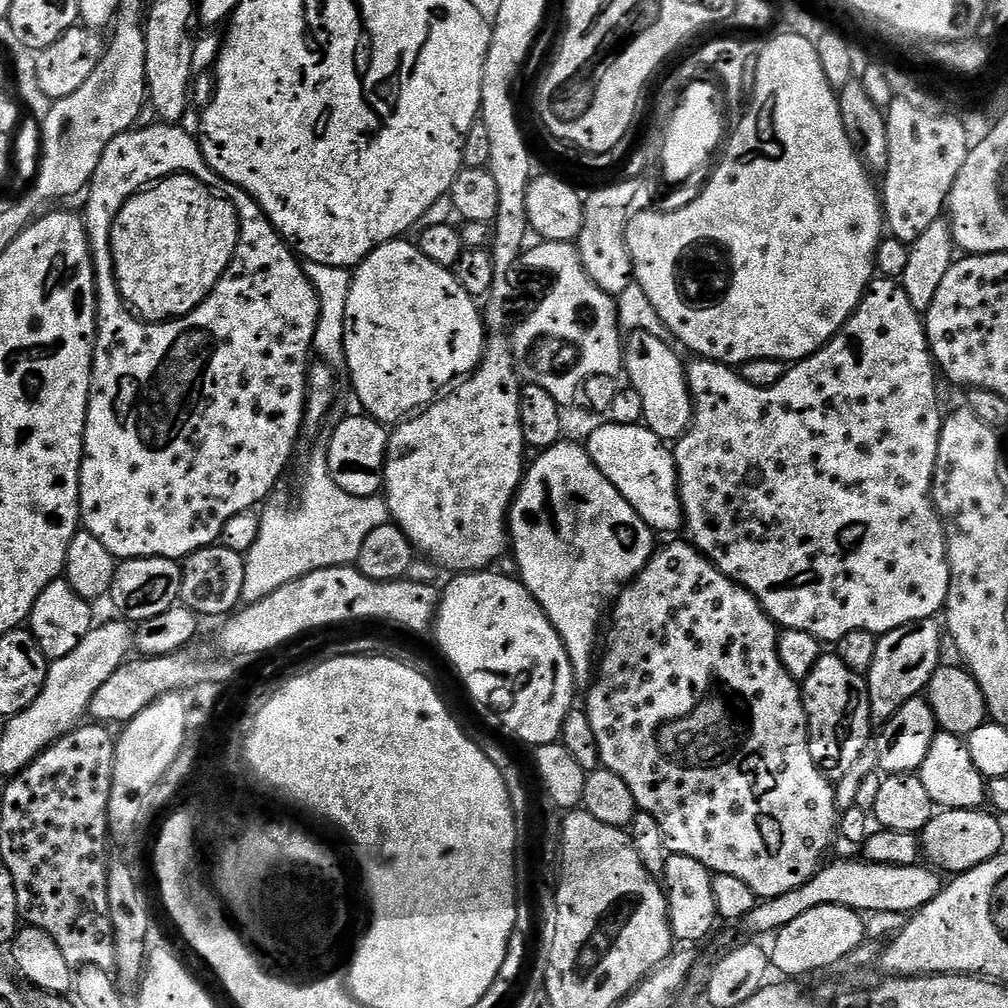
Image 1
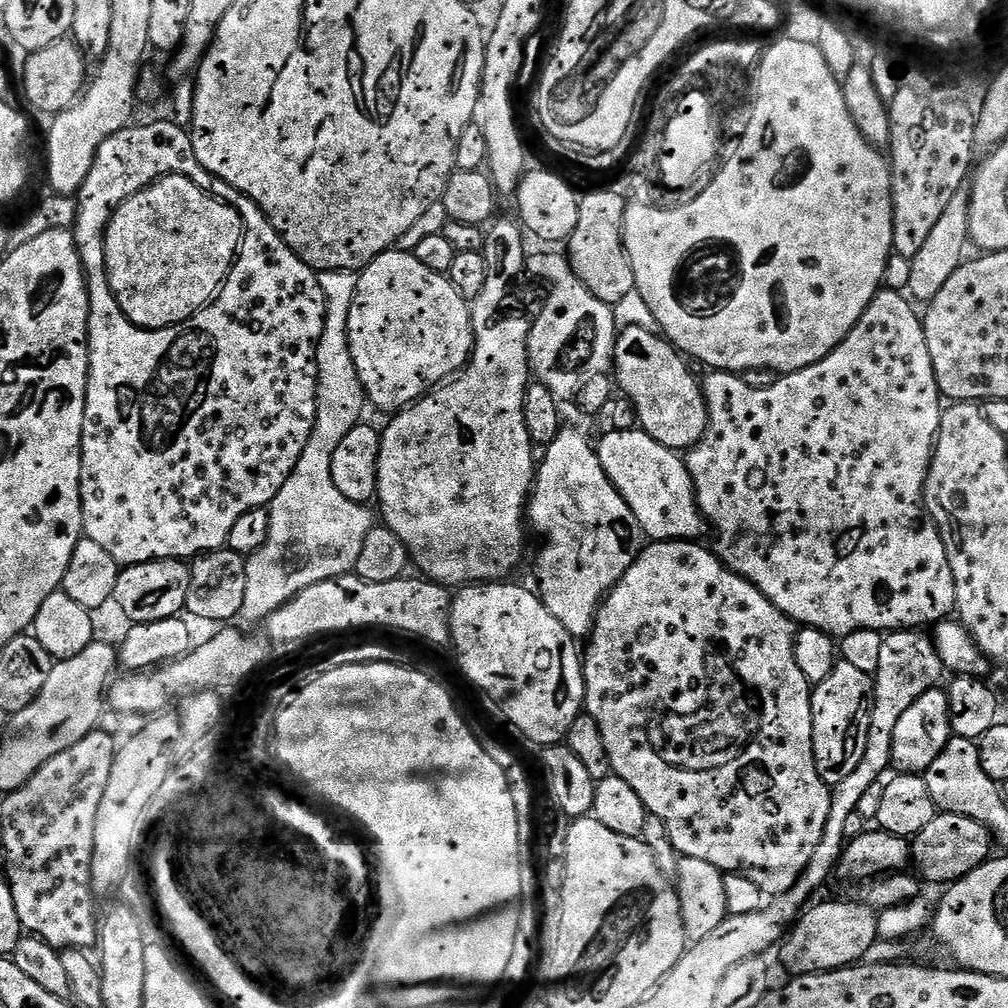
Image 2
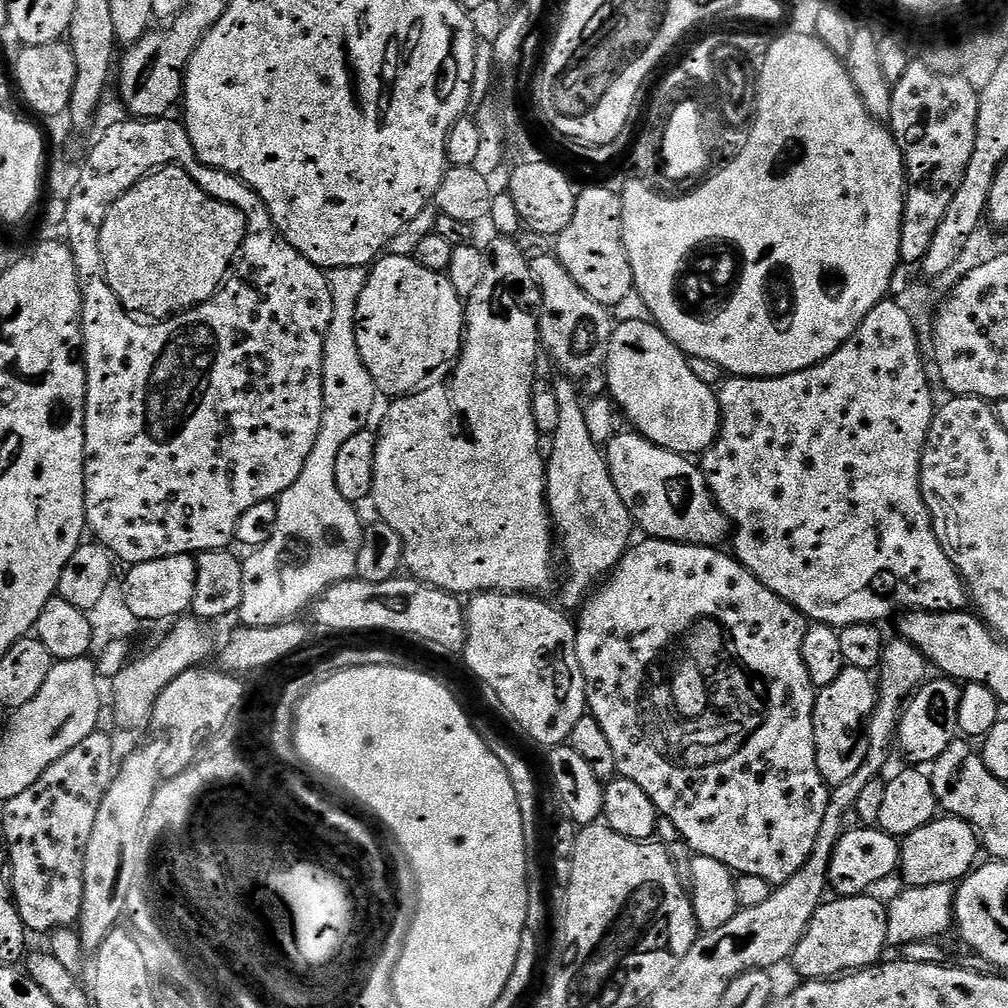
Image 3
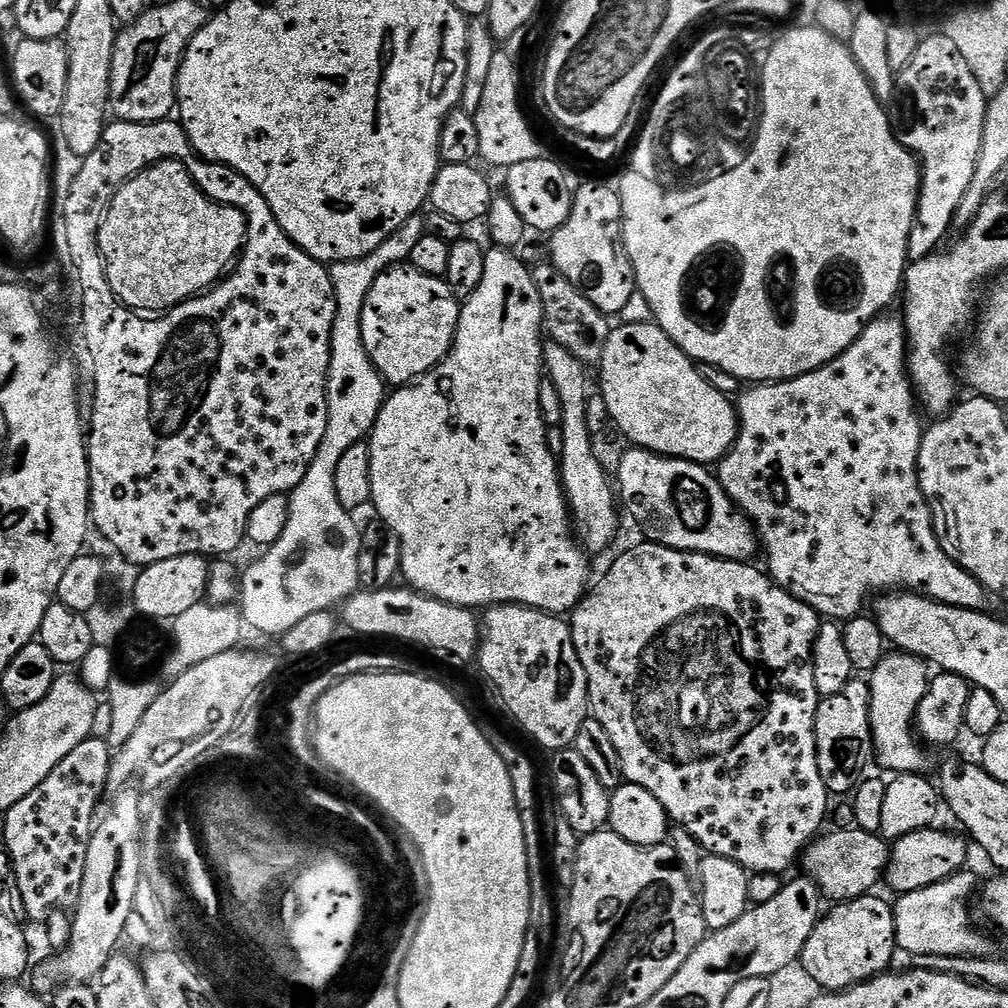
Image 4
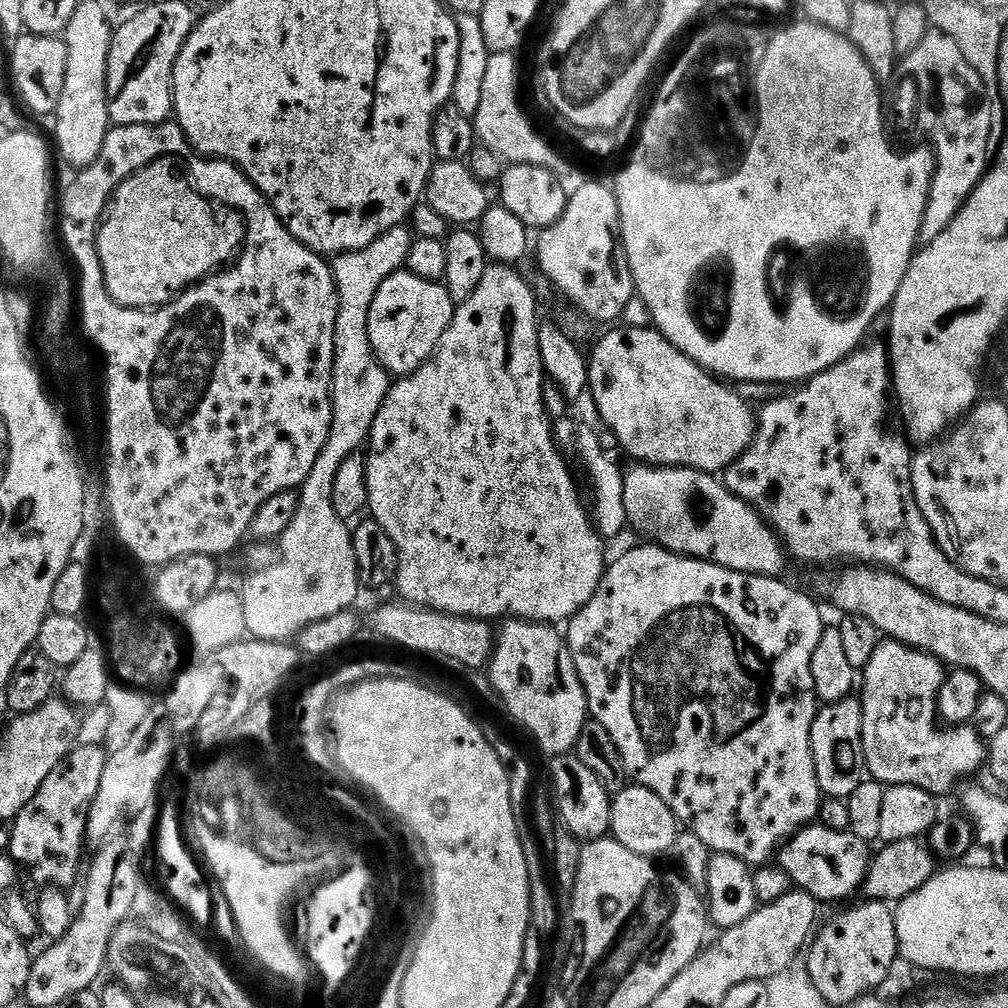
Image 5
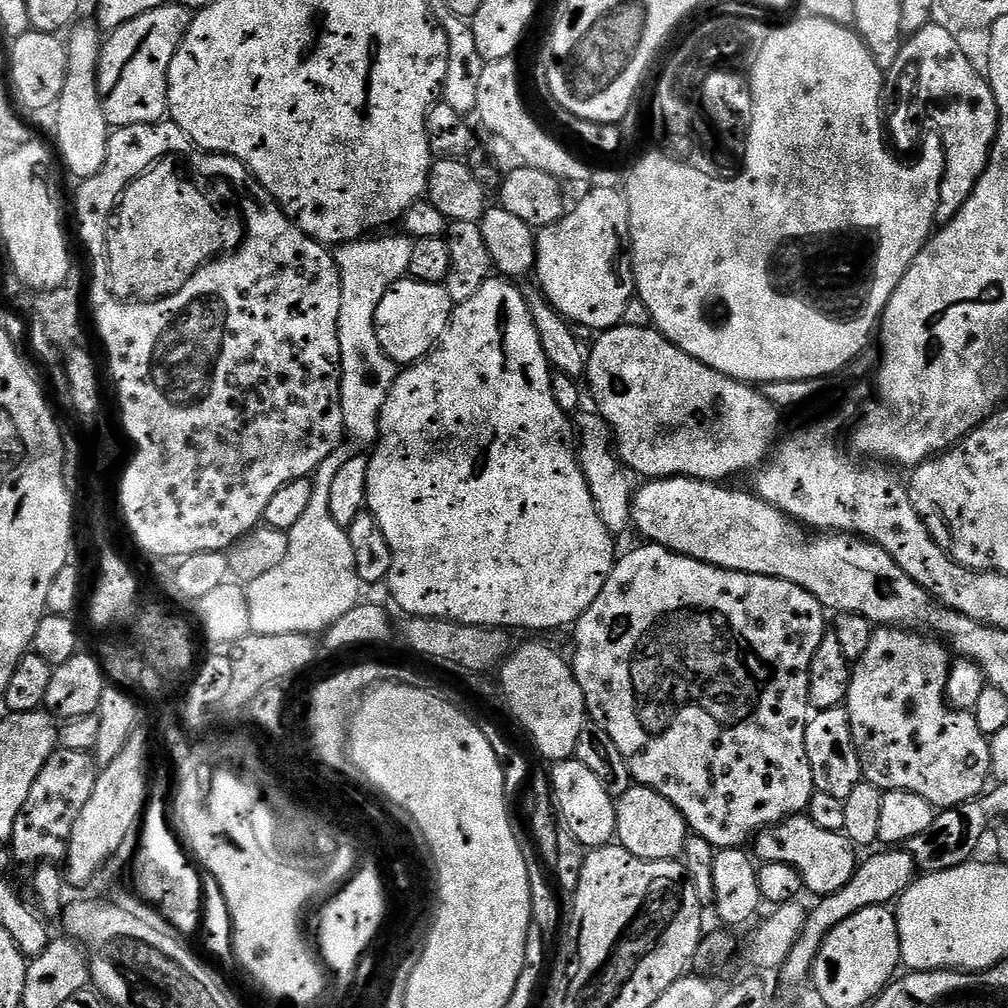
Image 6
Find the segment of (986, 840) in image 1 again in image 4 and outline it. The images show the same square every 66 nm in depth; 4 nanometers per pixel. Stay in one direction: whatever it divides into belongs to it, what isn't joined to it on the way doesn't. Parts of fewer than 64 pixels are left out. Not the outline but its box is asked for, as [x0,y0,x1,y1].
[886,826,970,894]

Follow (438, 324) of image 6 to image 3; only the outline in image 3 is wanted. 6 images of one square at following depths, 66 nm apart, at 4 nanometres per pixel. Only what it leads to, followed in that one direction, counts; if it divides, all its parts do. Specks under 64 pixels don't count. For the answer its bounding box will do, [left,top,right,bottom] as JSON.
[356,254,465,398]

